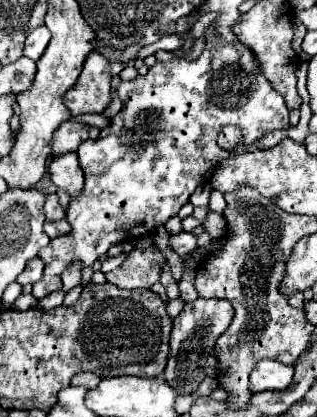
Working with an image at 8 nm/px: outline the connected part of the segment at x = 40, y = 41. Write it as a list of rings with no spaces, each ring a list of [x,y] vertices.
[[[42,25],[42,27],[34,29],[34,31],[26,37],[24,55],[30,57],[30,59],[34,59],[34,61],[38,61],[38,59],[42,57],[42,53],[44,53],[46,45],[48,45],[48,27]]]

